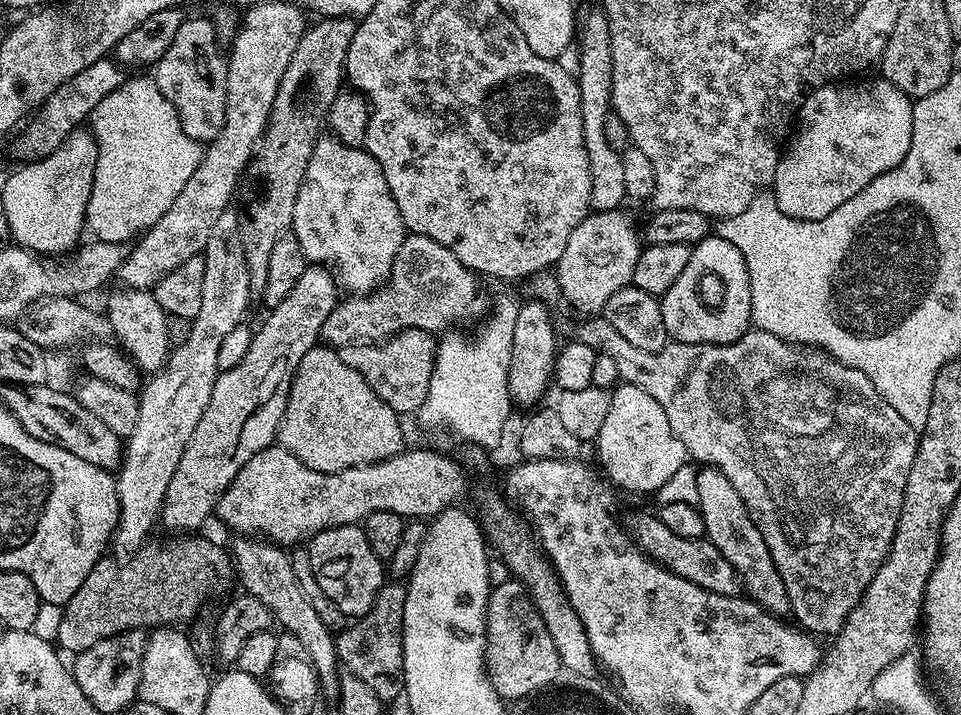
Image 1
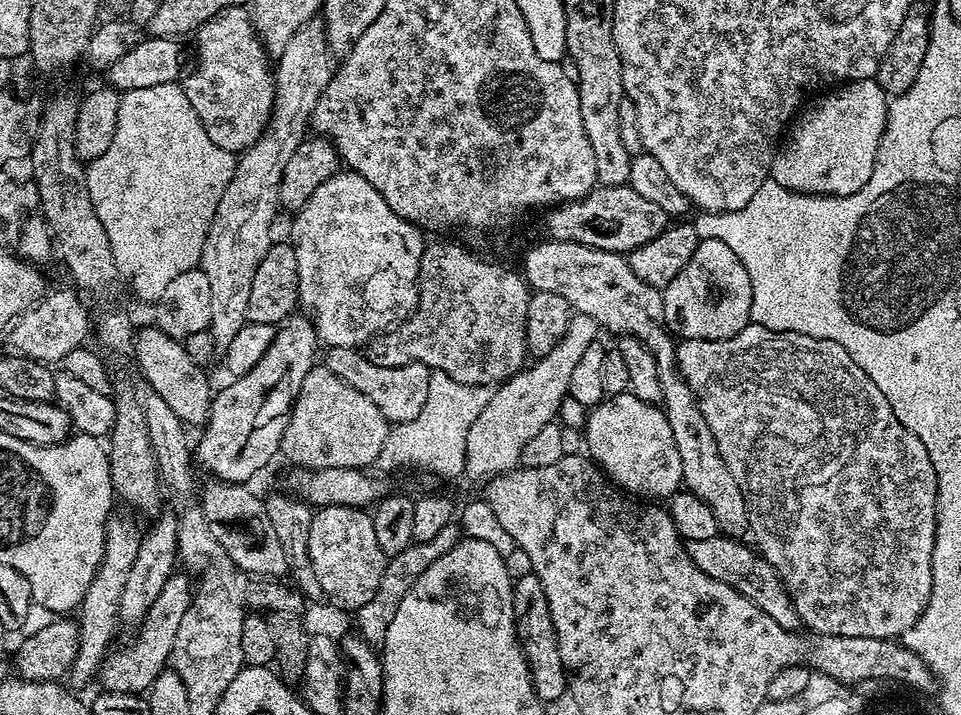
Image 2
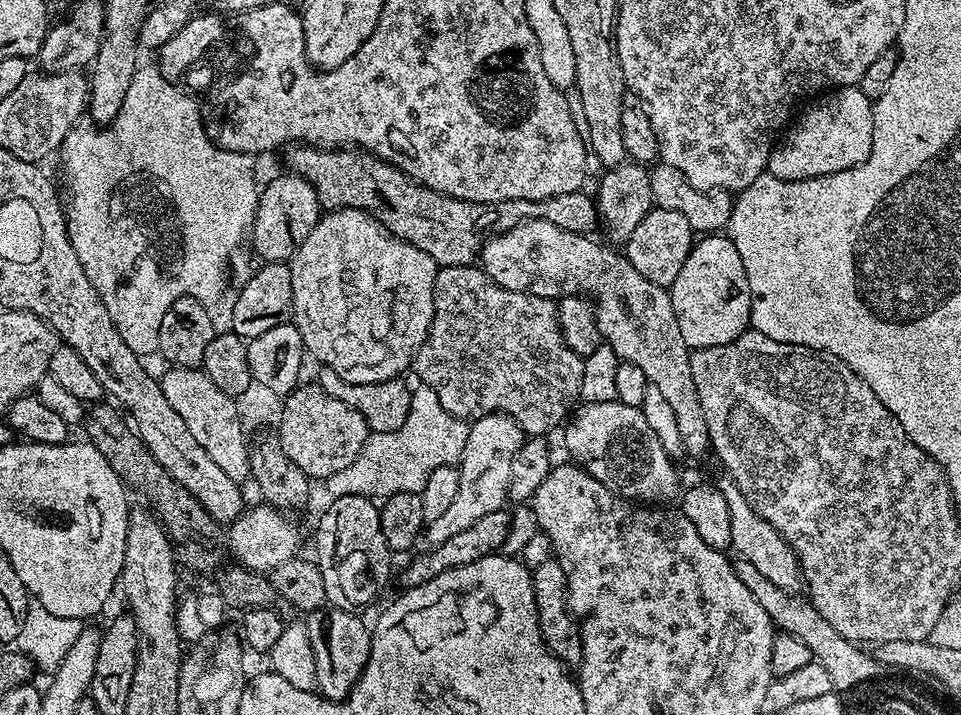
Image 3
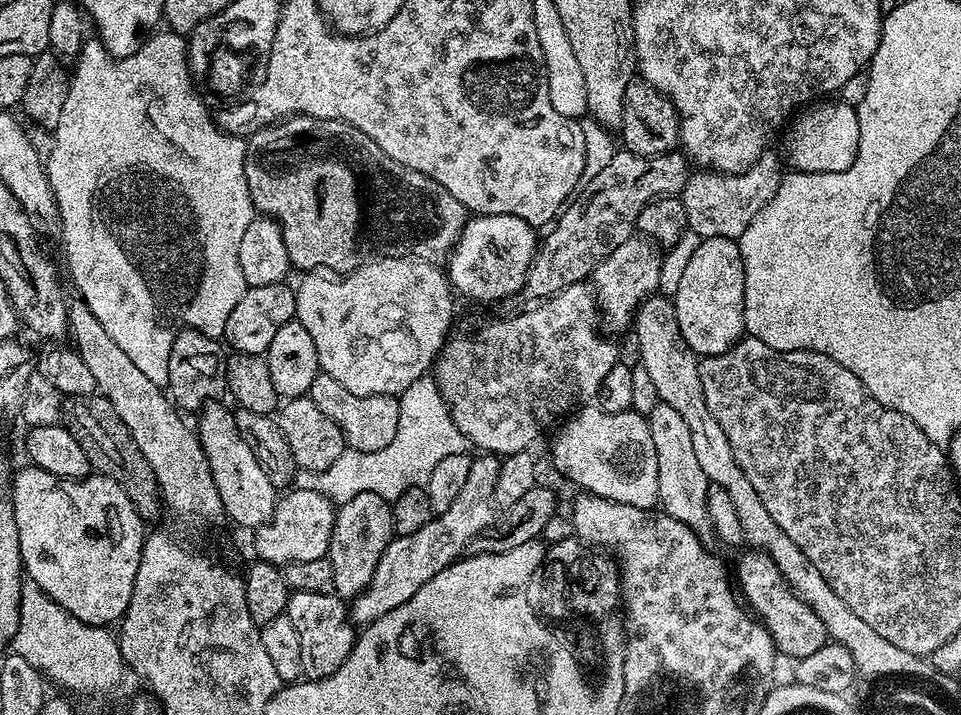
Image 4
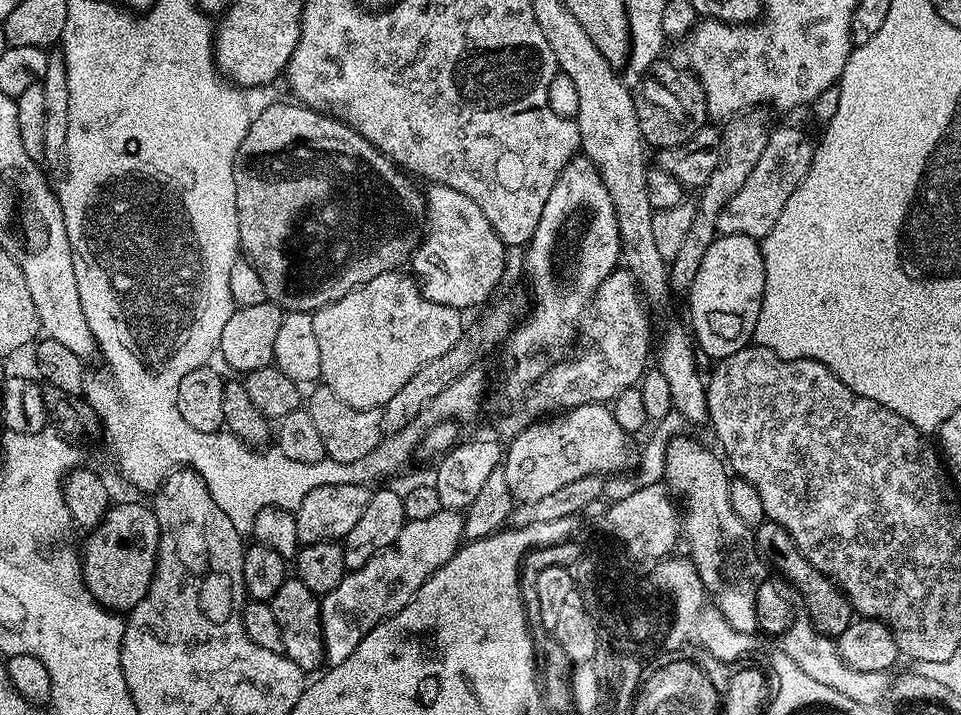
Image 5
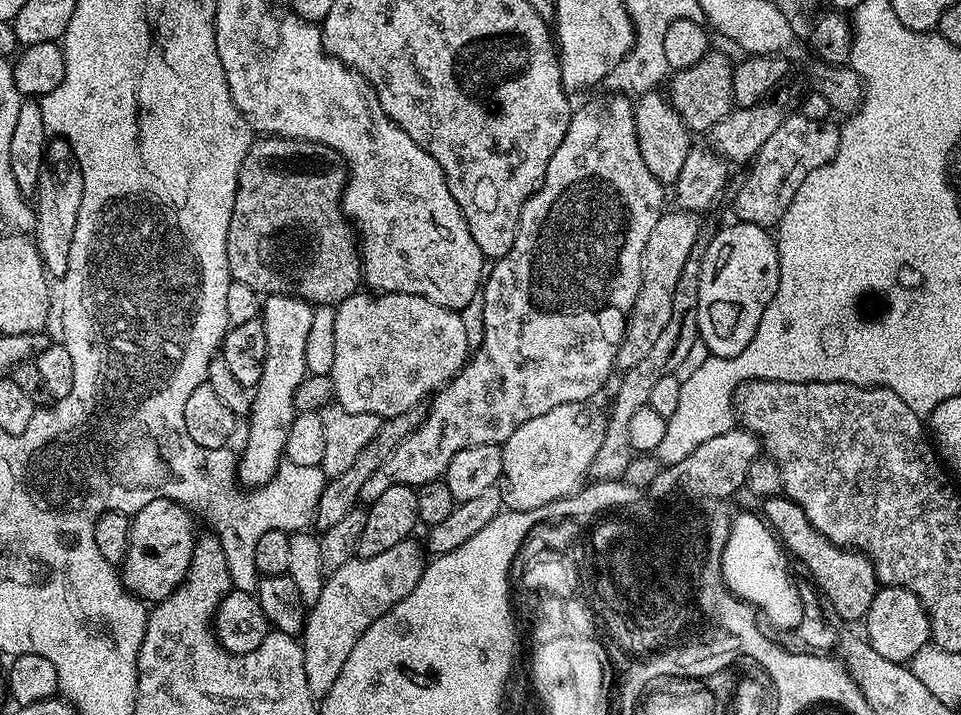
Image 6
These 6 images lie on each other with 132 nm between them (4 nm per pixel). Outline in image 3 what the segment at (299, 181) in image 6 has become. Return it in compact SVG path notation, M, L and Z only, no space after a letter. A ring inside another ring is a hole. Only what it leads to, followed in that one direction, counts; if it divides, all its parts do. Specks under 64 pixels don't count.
M298 144L289 147L283 156L291 171L312 183L320 203L325 209L360 208L364 212L368 212L395 236L418 246L418 250L430 254L430 258L434 258L434 262L440 268L472 264L495 236L506 234L519 224L525 224L527 220L554 222L554 226L558 226L562 230L585 234L591 233L593 231L591 228L598 224L598 209L595 199L589 193L587 196L587 191L584 190L570 194L558 194L554 198L546 198L545 200L503 200L497 204L483 204L482 202L466 202L462 198L450 198L446 194L430 190L418 181L409 178L406 173L398 170L393 164L388 164L372 153L363 150L313 148L310 144Z

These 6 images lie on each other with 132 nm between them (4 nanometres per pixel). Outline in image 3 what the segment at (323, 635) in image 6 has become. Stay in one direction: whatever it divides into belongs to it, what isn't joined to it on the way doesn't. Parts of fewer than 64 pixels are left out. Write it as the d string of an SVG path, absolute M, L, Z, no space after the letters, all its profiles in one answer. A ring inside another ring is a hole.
M491 412L471 421L466 446L458 461L458 494L454 494L454 503L448 507L446 514L427 521L426 540L428 536L429 545L446 542L446 538L460 534L466 526L474 526L478 518L501 511L509 503L510 462L514 462L514 454L518 454L525 439L526 433L519 422L503 412Z

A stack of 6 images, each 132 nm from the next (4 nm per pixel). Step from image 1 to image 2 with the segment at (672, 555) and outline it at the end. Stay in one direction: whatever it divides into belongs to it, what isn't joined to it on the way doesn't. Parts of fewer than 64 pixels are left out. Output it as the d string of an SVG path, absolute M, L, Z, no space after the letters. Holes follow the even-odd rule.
M718 534L702 542L687 541L686 547L694 566L698 566L702 574L710 574L710 578L718 582L726 582L726 586L738 590L738 594L750 598L750 602L754 602L754 606L758 606L762 614L770 614L770 618L774 618L778 626L793 630L799 629L801 627L800 615L798 610L794 610L792 599L780 576L774 570L774 566L770 566L770 562L766 562L759 551L751 547L748 549L742 543L744 542L739 539Z

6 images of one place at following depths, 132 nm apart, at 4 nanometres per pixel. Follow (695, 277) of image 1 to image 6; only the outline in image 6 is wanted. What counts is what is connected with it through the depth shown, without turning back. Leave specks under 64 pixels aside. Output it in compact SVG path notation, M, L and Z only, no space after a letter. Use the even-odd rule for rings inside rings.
M731 223L709 239L700 256L698 336L716 358L737 356L750 346L780 277L775 235L757 224Z

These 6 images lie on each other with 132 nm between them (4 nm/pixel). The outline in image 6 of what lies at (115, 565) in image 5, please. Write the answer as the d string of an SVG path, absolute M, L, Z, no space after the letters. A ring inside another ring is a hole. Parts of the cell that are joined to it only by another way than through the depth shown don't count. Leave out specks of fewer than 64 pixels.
M154 498L131 517L128 553L122 561L122 579L127 591L145 602L159 602L186 578L196 549L198 531L185 505L170 498Z

